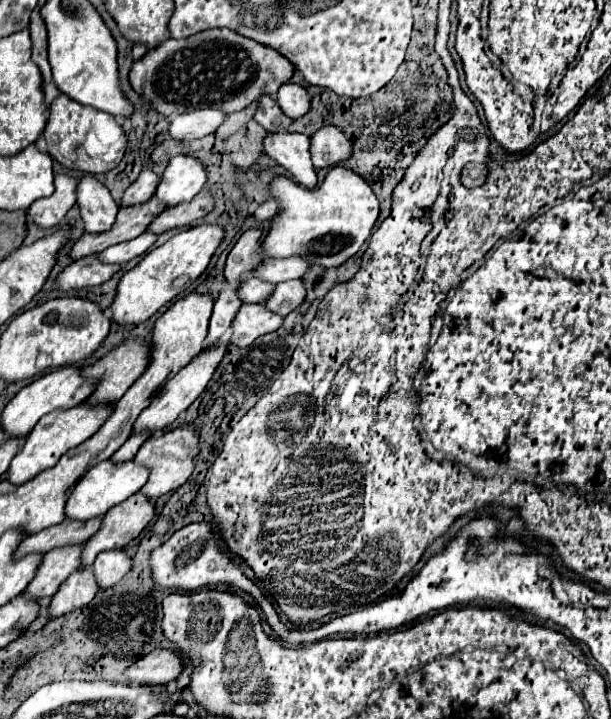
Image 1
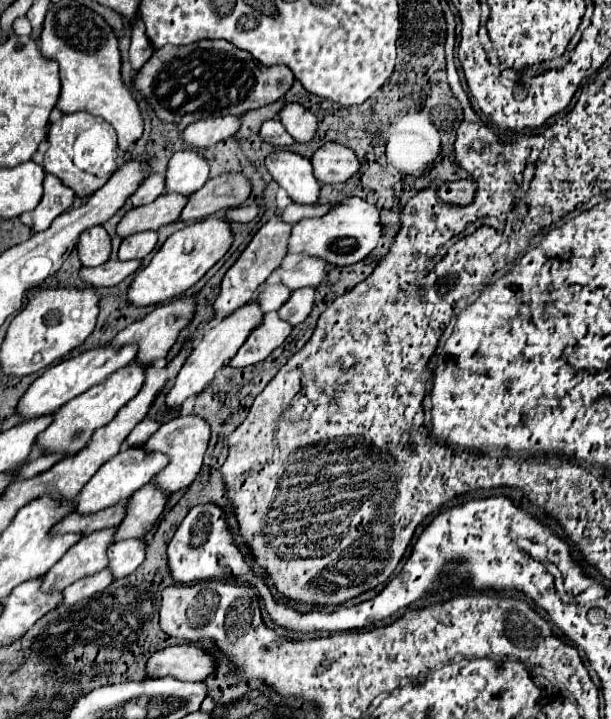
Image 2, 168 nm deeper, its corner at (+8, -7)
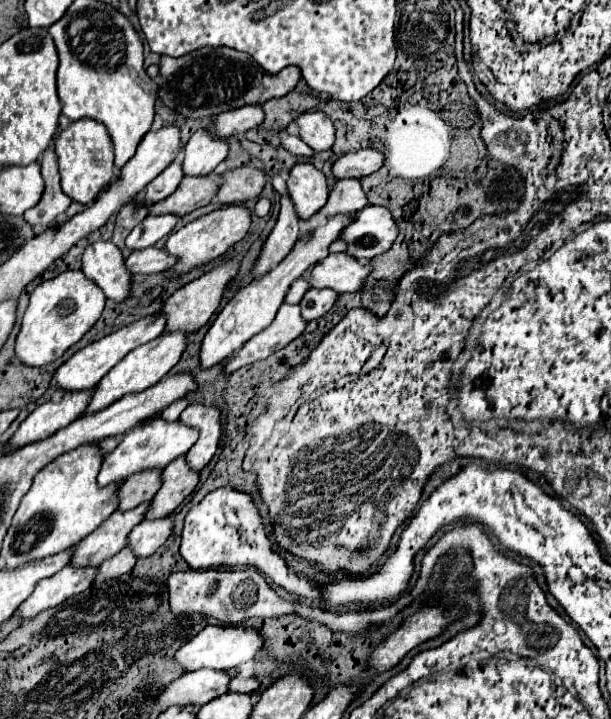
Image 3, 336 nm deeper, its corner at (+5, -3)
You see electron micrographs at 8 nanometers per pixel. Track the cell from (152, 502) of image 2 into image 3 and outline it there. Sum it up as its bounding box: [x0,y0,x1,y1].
[144,456,198,520]

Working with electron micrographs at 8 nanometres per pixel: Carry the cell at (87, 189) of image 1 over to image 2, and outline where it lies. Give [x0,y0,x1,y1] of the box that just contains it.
[77,226,111,268]

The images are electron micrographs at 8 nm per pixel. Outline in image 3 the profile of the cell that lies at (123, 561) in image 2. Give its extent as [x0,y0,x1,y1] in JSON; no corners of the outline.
[126,516,172,560]

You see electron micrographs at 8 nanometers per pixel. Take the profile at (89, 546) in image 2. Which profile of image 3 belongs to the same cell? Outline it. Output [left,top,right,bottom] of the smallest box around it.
[70,504,148,568]

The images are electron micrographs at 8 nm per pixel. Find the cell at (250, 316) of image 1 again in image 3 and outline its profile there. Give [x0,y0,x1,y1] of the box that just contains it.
[222,304,306,376]

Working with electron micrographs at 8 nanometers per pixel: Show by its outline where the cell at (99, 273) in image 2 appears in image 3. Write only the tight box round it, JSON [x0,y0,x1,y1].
[126,248,174,274]

